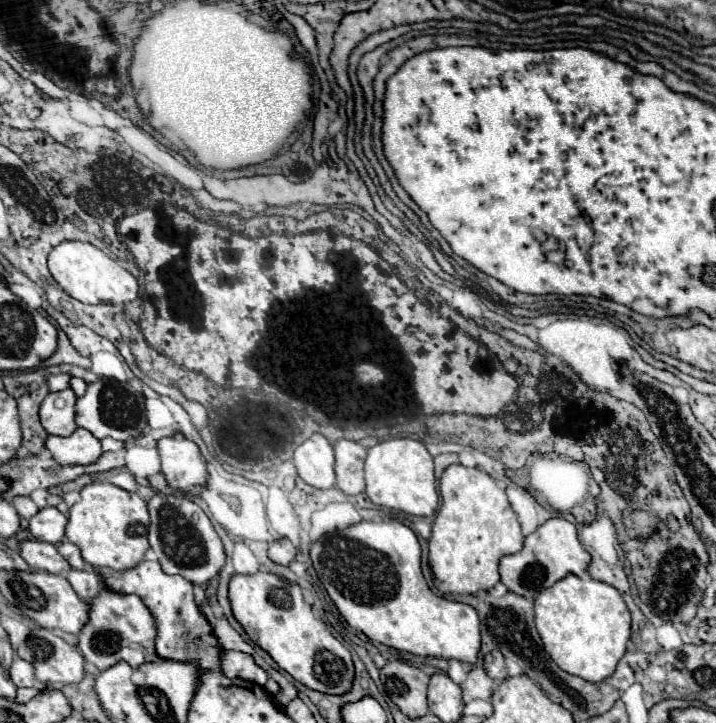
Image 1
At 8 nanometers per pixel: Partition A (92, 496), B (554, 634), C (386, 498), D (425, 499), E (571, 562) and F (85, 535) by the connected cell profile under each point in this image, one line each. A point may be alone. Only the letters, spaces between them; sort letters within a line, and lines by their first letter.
A F
B
C D
E

